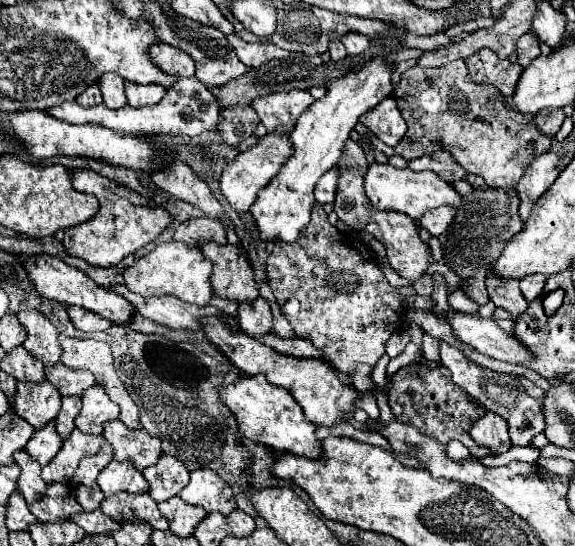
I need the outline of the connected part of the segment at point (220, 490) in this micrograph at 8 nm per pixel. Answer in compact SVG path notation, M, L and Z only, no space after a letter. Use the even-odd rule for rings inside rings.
M211 469L191 471L191 481L179 493L179 497L187 505L197 505L207 511L219 511L223 515L231 515L237 509L231 487Z

